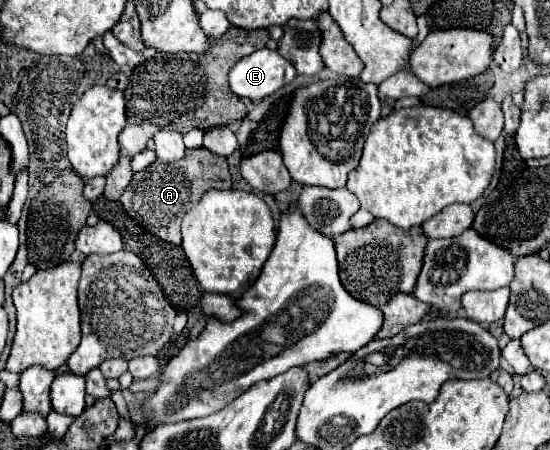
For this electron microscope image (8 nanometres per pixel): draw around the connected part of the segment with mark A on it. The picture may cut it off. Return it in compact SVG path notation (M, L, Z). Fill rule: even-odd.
M187 149L185 157L177 163L155 161L147 169L133 175L125 193L121 195L121 205L127 213L149 233L163 241L181 243L181 219L189 209L193 209L203 193L209 189L231 189L231 175L227 169L227 159L211 153L209 149Z

